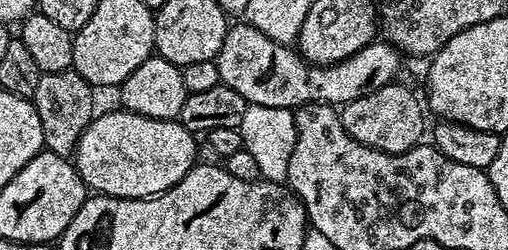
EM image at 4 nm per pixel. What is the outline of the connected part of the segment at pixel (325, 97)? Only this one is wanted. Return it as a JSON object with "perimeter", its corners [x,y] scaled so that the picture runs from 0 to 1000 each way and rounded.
{"perimeter":[[[492,92],[476,96],[457,96],[449,112],[443,172],[435,172],[435,204],[421,240],[433,328],[467,364],[488,420],[575,444],[614,412],[673,428],[695,396],[711,396],[711,380],[726,380],[772,336],[783,312],[778,304],[785,292],[789,216],[760,160],[740,156],[661,260],[614,260],[610,244],[598,244],[579,192],[545,172],[522,124]]]}

